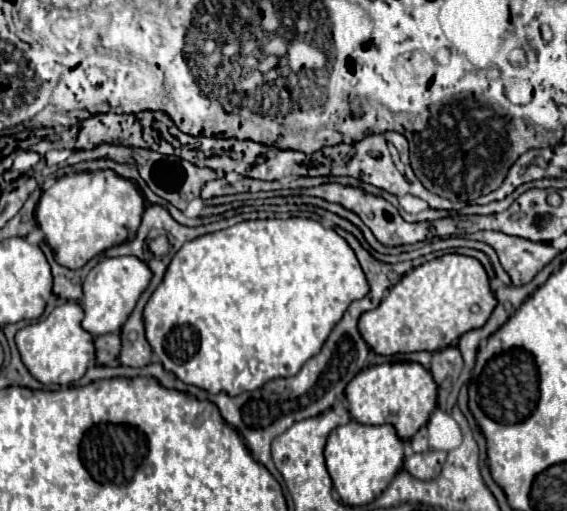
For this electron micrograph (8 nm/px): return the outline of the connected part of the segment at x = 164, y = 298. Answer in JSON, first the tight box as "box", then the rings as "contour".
{"box":[145,218,369,396],"contour":[[[311,218],[247,220],[247,222],[239,222],[231,228],[199,236],[197,240],[189,240],[183,244],[183,248],[177,252],[177,256],[173,256],[173,260],[169,264],[169,272],[165,272],[165,280],[159,284],[159,288],[149,298],[149,304],[145,306],[145,334],[155,352],[155,358],[165,366],[165,370],[175,372],[179,376],[179,380],[183,380],[185,384],[205,388],[207,392],[229,392],[229,396],[237,396],[241,392],[241,388],[235,386],[235,382],[237,382],[237,376],[243,372],[243,368],[247,368],[249,360],[257,360],[257,370],[251,376],[245,390],[261,388],[261,384],[267,384],[269,380],[273,380],[277,376],[295,376],[301,370],[301,366],[321,350],[329,332],[341,320],[345,308],[353,300],[361,300],[367,292],[369,292],[369,284],[367,284],[365,274],[355,258],[355,252],[335,230],[323,228],[317,220],[311,220]]]}

